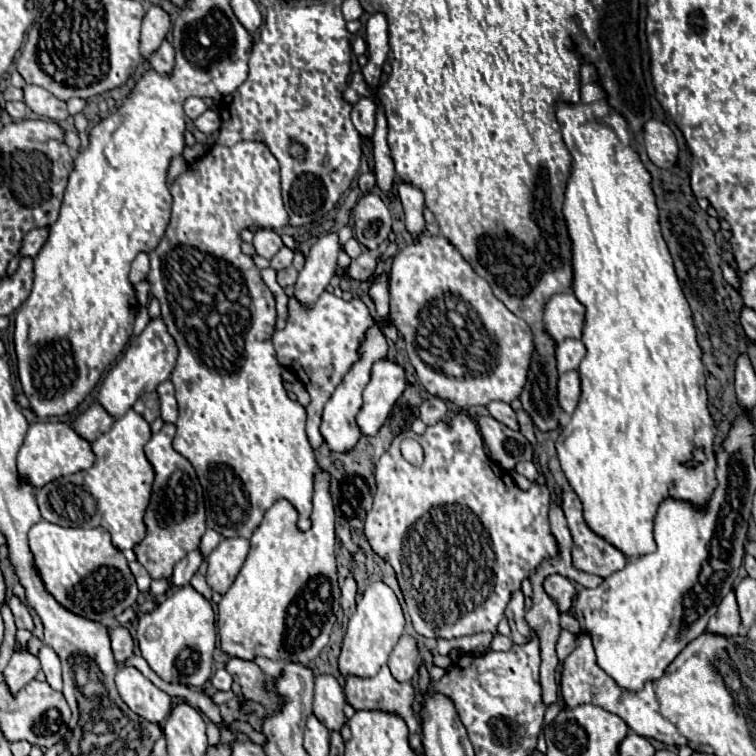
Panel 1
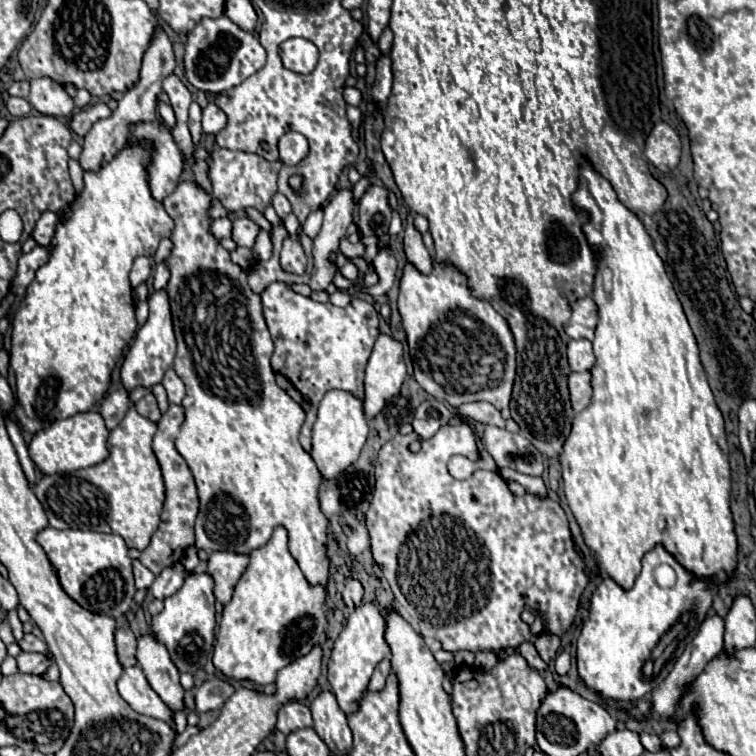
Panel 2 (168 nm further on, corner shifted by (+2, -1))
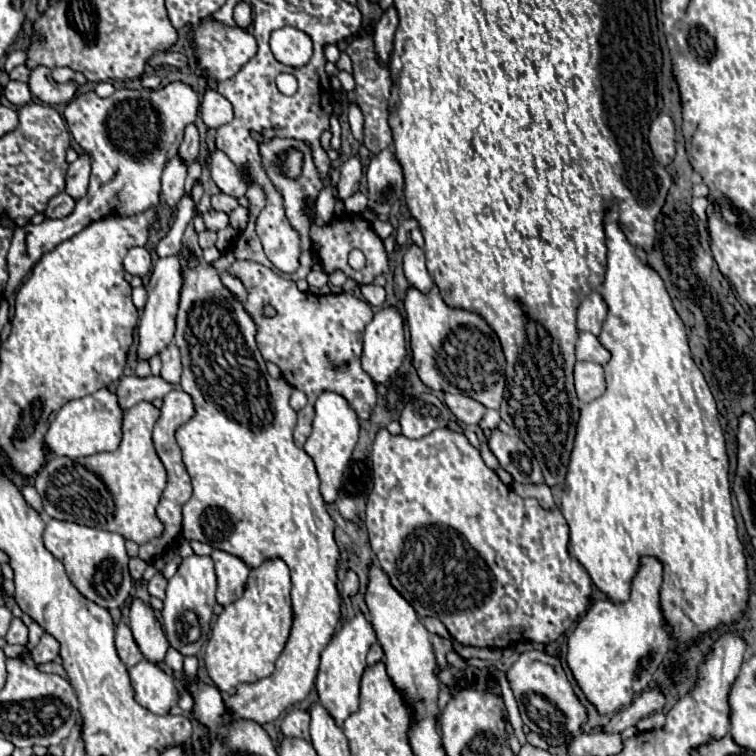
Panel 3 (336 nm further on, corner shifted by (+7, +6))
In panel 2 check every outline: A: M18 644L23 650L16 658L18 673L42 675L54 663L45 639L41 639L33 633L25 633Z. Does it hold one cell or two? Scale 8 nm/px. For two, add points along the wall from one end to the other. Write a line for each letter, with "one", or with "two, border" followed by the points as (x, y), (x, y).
A: two, border (23, 651), (42, 653), (52, 662)

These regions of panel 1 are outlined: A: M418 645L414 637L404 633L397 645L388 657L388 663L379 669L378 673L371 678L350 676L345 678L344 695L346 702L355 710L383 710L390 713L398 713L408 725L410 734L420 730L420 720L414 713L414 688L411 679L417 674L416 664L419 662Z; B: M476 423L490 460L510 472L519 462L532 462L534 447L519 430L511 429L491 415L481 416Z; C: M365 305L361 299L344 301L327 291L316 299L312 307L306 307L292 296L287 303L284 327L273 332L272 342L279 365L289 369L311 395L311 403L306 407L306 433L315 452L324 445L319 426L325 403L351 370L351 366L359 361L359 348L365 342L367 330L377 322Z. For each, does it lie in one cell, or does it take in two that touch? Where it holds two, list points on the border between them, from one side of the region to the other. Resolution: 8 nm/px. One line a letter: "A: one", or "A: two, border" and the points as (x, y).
A: two, border (386, 665), (390, 673), (397, 680), (410, 682)
B: one
C: one

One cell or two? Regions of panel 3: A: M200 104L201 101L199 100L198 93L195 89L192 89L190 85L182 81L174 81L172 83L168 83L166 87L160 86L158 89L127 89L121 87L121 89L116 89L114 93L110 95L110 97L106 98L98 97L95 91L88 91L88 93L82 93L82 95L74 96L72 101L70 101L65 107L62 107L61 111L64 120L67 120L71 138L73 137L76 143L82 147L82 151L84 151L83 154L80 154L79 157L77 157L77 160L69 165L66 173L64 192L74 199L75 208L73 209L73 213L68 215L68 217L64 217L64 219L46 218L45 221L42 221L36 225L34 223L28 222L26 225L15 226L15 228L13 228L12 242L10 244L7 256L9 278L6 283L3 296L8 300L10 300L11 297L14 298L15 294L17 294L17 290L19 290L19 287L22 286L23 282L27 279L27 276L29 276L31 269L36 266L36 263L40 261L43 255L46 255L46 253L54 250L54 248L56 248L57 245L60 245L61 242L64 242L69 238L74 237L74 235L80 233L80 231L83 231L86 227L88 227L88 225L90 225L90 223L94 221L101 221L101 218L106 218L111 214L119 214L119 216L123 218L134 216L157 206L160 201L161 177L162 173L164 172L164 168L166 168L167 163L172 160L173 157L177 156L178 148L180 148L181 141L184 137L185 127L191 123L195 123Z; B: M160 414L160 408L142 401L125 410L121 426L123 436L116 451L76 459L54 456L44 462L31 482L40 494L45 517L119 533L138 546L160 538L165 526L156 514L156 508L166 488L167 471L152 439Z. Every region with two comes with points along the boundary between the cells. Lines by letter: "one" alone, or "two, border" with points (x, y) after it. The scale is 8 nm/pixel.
A: two, border (84, 153), (90, 158), (87, 191), (75, 201)
B: one

